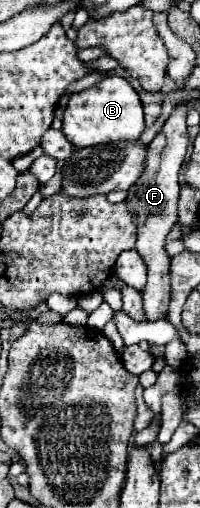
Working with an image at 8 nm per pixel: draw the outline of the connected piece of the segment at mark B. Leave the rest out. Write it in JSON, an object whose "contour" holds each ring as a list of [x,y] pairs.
{"contour":[[[106,76],[92,88],[72,94],[62,118],[62,132],[76,148],[86,148],[116,140],[132,142],[140,138],[142,130],[144,130],[142,102],[136,90],[128,84],[128,80],[120,76]]]}

